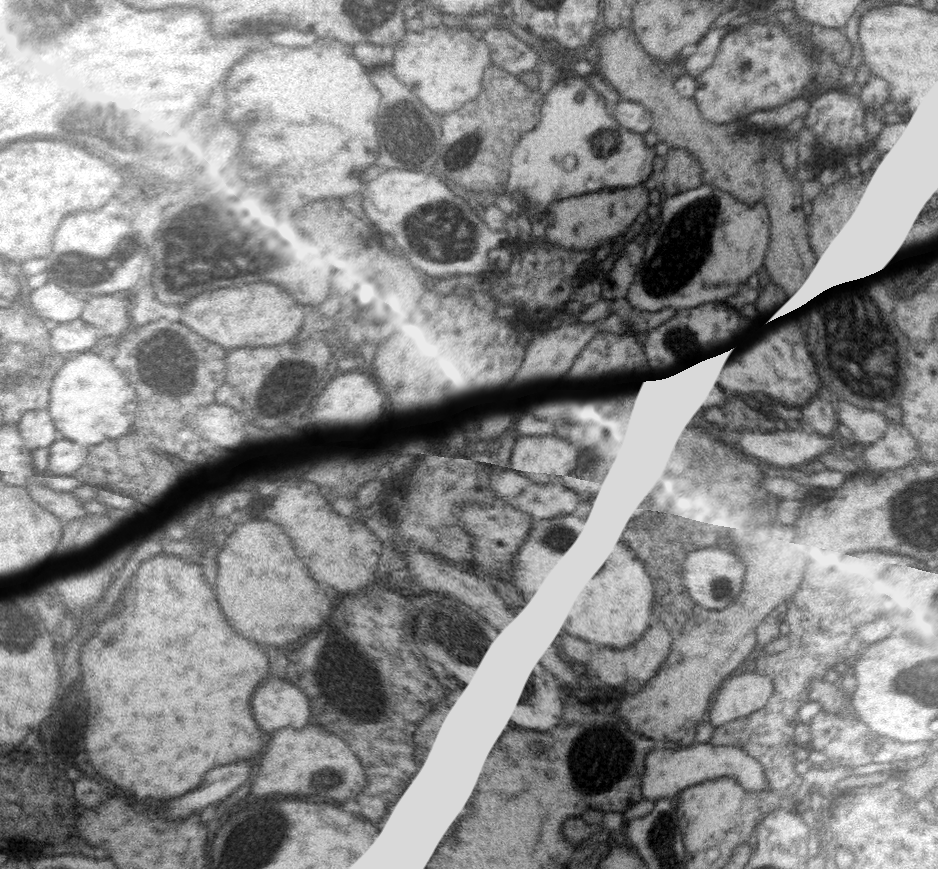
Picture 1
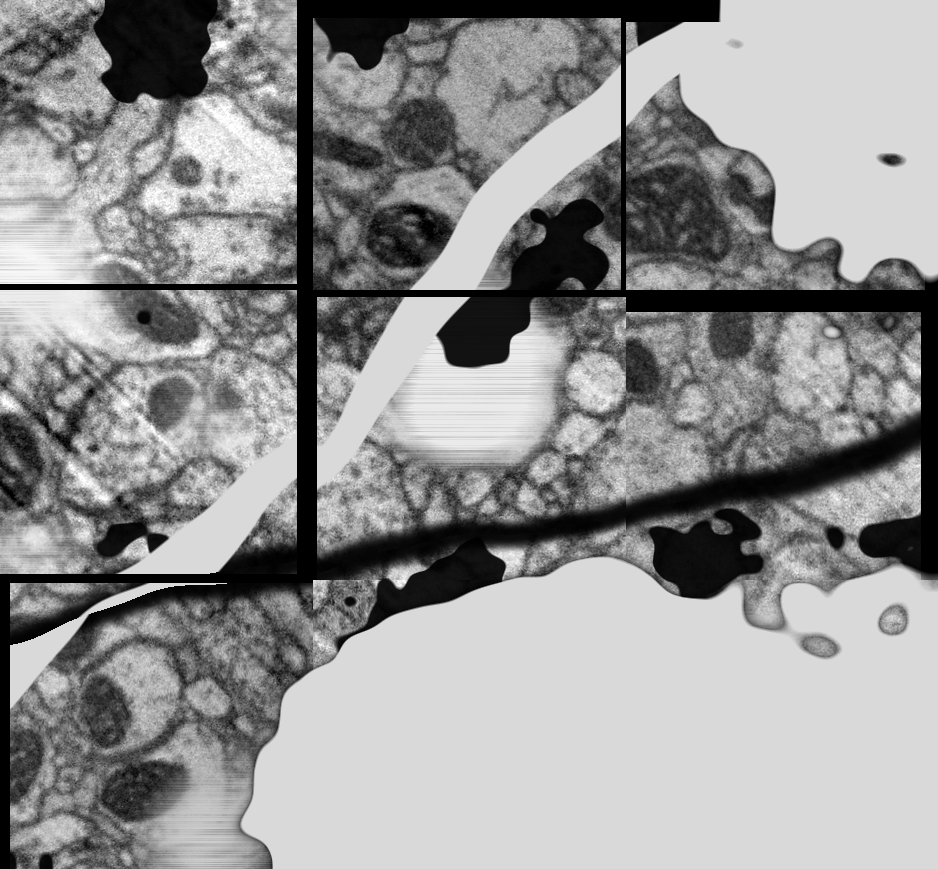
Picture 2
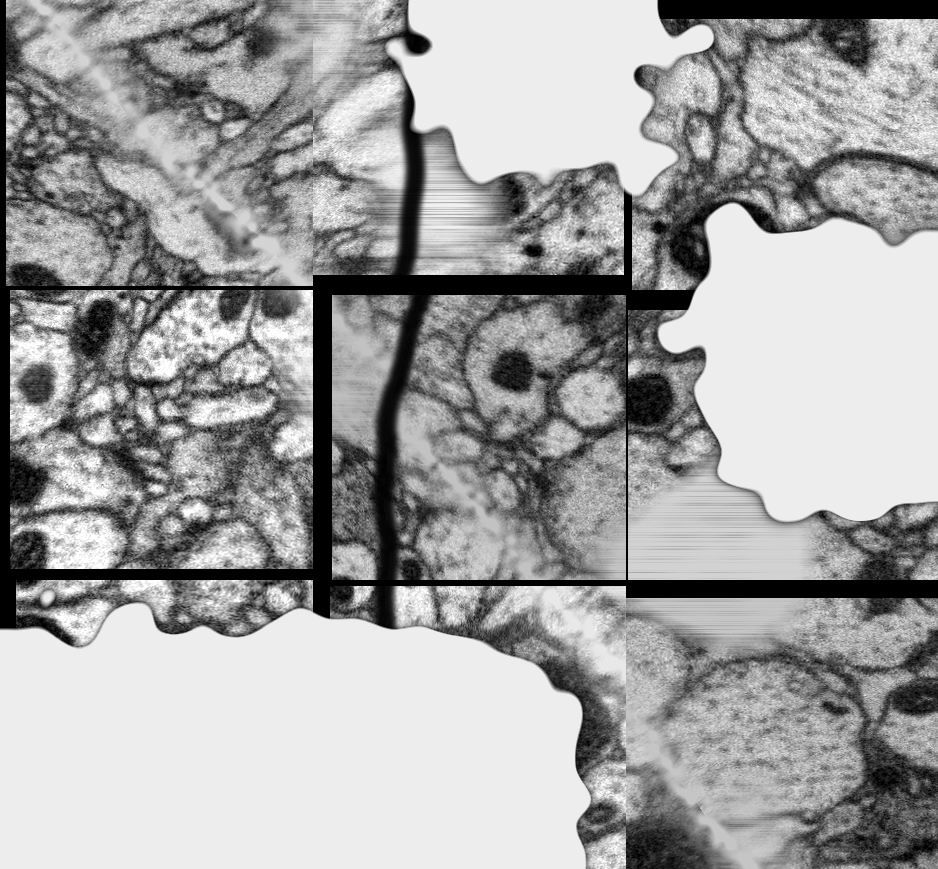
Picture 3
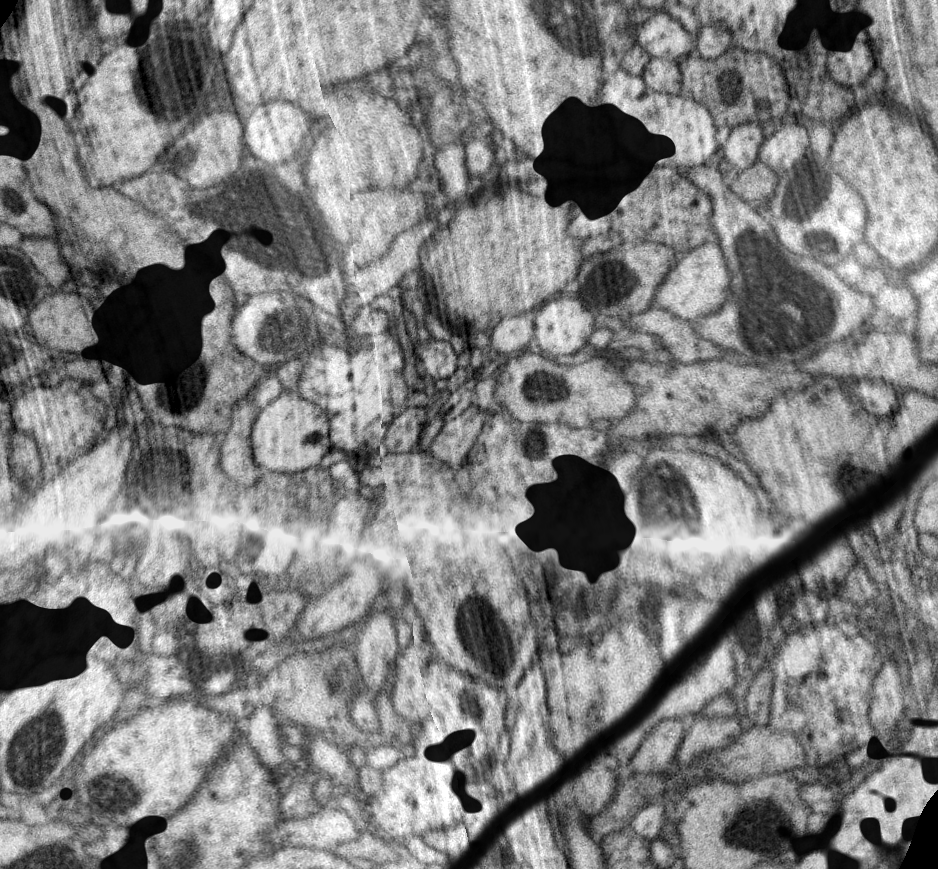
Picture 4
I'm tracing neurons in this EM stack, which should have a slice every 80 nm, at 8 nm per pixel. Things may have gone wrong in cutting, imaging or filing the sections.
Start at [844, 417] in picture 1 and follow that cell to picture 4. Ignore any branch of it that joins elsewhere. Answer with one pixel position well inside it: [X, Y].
[319, 830]

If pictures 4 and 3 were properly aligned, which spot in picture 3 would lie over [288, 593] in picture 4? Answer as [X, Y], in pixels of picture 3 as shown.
[290, 508]

